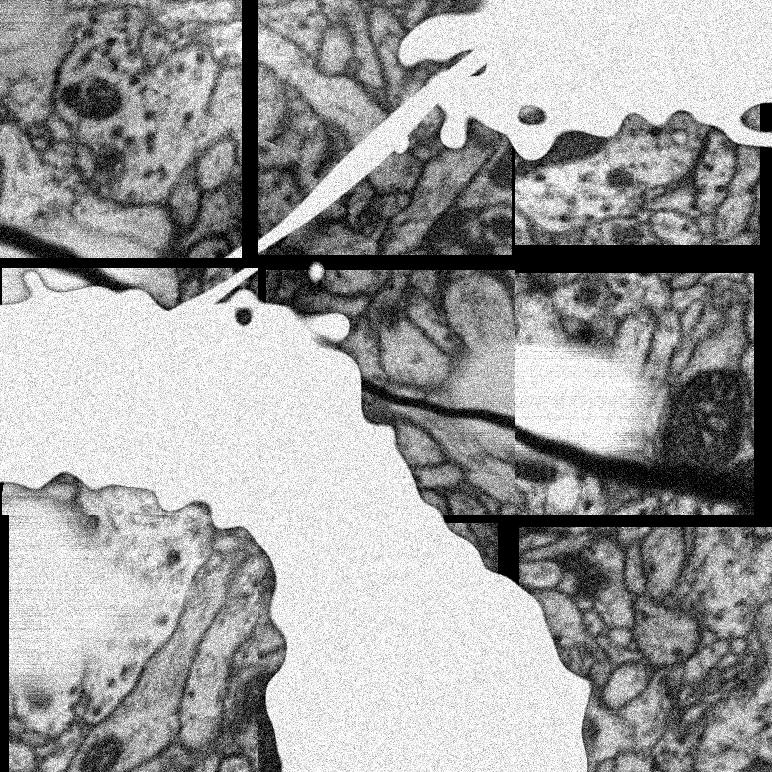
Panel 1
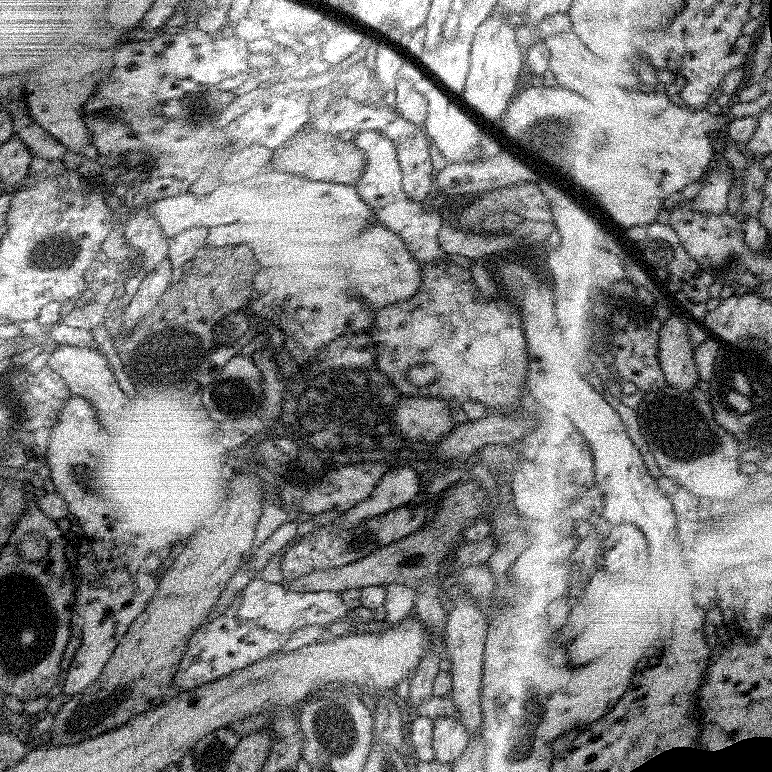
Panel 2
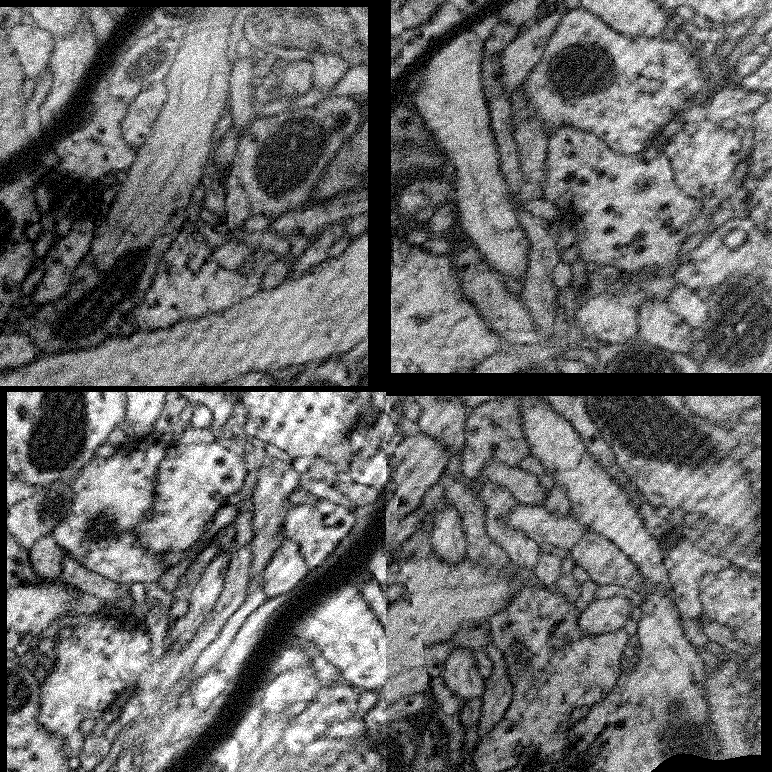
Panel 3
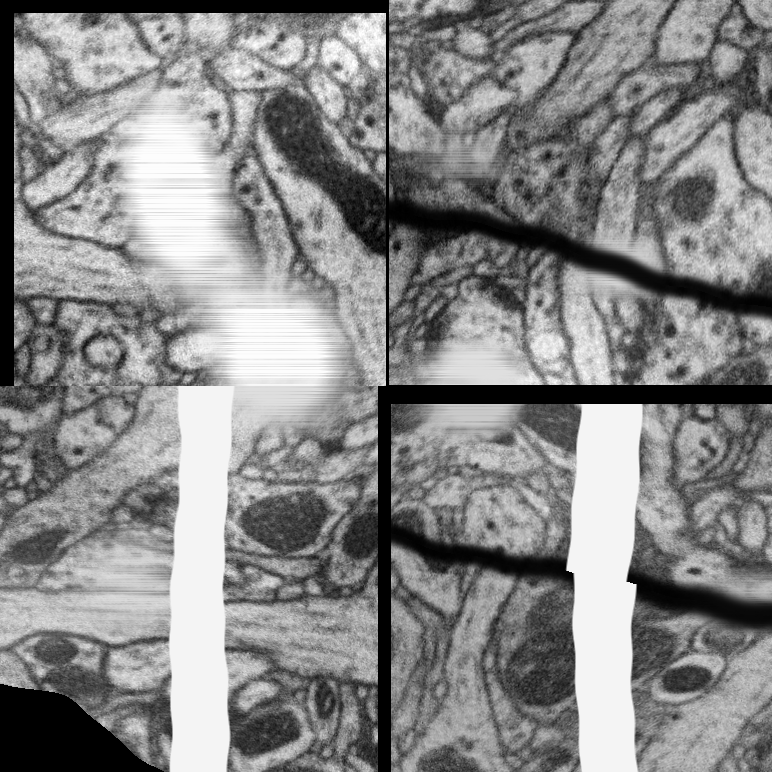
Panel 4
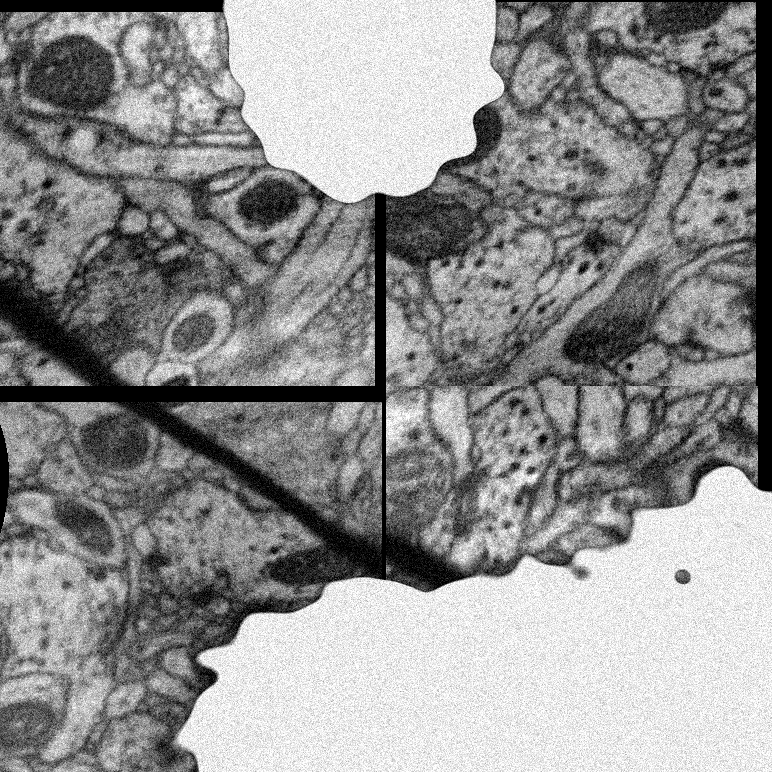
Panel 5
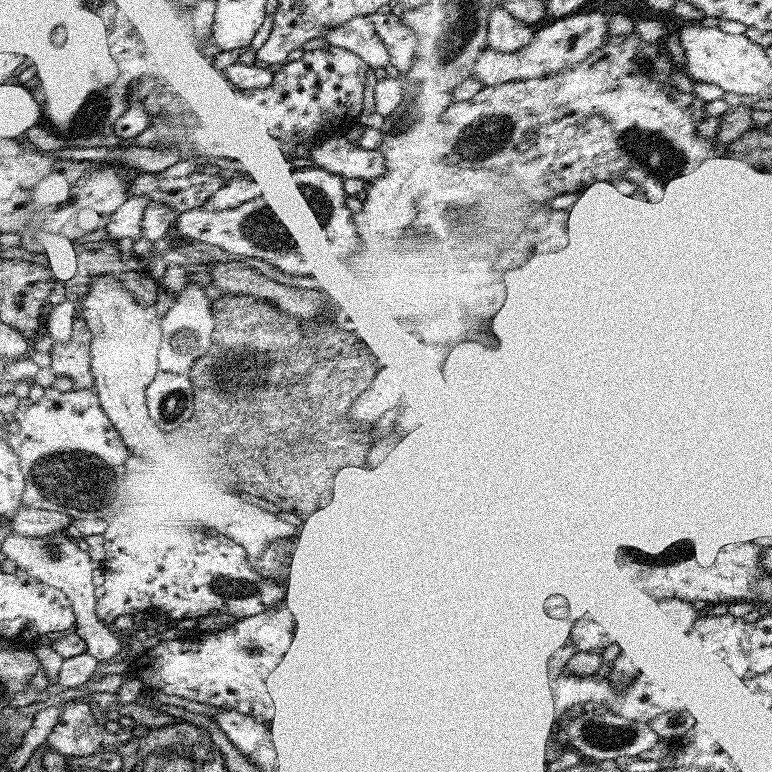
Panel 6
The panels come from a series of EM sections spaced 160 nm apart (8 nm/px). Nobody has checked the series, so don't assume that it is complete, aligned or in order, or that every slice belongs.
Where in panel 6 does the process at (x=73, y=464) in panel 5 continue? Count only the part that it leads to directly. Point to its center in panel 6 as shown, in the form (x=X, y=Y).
(x=31, y=522)

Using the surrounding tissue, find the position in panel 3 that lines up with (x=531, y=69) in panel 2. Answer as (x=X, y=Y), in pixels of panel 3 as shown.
(x=555, y=1)

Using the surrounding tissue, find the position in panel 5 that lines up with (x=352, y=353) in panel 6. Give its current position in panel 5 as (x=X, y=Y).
(x=343, y=324)

